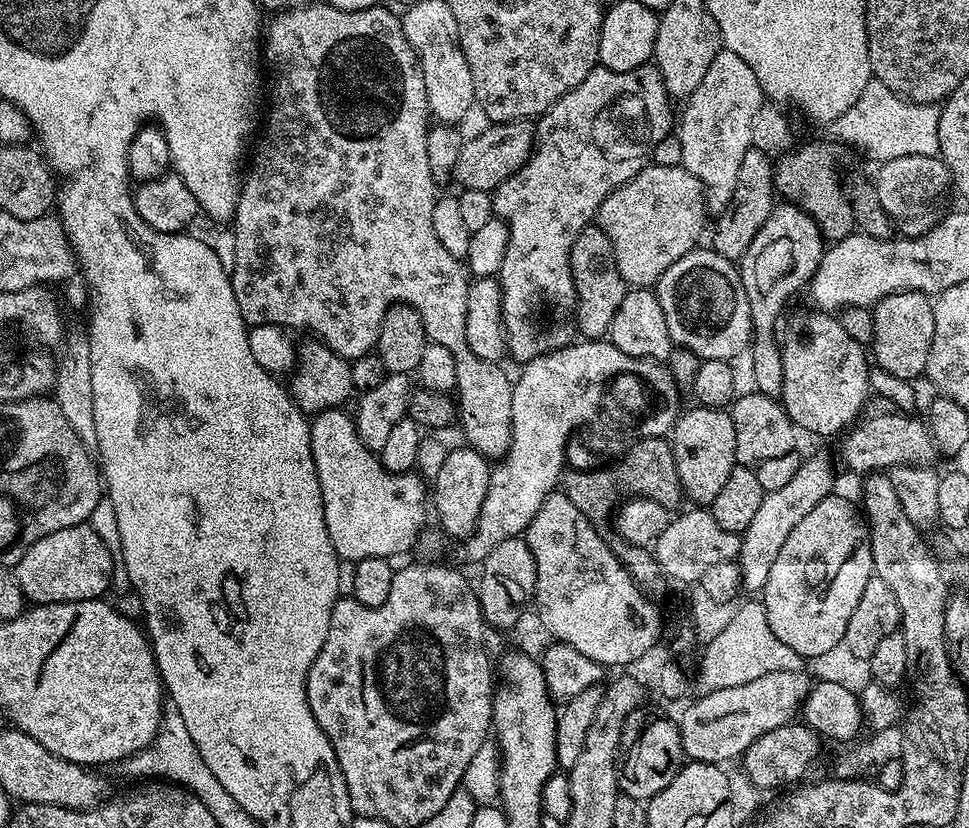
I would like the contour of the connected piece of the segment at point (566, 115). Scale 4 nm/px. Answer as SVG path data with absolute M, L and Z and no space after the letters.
M649 62L625 72L612 72L609 68L597 66L590 70L590 74L586 74L586 78L582 78L582 82L578 82L578 86L574 86L574 90L570 90L565 96L558 98L558 102L554 102L549 106L548 111L539 117L534 128L532 156L517 172L510 174L508 178L501 182L495 192L491 193L493 213L508 225L508 245L506 246L506 254L502 258L498 279L502 290L504 338L509 357L513 356L514 359L520 360L519 362L527 362L539 356L544 356L548 352L557 352L559 348L564 348L567 344L573 343L578 332L576 326L576 287L570 266L570 250L574 246L574 240L578 238L578 234L582 234L582 230L587 224L593 223L597 219L605 198L618 185L634 179L646 166L646 161L651 157L654 146L658 146L658 142L662 142L662 138L666 138L673 131L674 112L672 116L672 104L674 105L673 97L668 95L666 86L662 82L660 69L656 67L655 63Z

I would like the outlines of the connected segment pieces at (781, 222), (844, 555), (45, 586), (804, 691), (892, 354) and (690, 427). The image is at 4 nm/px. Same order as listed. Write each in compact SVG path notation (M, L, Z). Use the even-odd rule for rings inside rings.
M782 202L773 207L770 218L763 223L762 229L750 242L749 249L738 261L742 286L750 305L752 339L749 341L748 355L753 387L768 397L781 397L785 382L781 356L783 349L778 332L776 336L776 324L788 300L811 283L826 251L825 242L820 227L804 210L791 202Z
M839 494L828 496L786 538L762 593L766 618L781 642L801 658L824 656L843 645L850 614L873 576L868 525L861 509Z
M75 524L66 530L54 530L46 538L38 538L22 554L14 566L14 575L25 601L36 606L94 600L105 595L107 588L113 587L112 566L114 558L87 524Z
M782 670L743 686L697 695L697 700L678 720L685 757L689 761L721 766L727 765L727 760L739 761L748 747L762 738L762 734L770 734L770 730L778 730L778 726L786 726L797 719L808 698L810 679L806 672Z
M895 292L882 298L871 309L874 322L873 340L870 345L870 356L875 367L894 374L894 378L919 381L928 371L928 355L934 342L934 304L923 292Z
M692 406L692 409L681 411L675 417L676 425L672 428L670 443L672 453L676 459L676 473L684 490L687 499L696 506L711 506L714 498L718 498L726 478L730 478L730 470L737 467L736 447L734 446L734 422L727 411L719 408L705 408L703 406Z

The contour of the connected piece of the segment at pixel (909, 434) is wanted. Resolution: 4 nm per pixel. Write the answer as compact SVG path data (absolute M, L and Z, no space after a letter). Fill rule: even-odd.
M895 414L869 421L860 420L843 437L845 440L840 448L840 456L844 459L845 466L852 472L867 474L873 470L888 470L898 464L931 465L932 459L937 459L938 453L932 444L927 423L923 419L915 420L916 418L912 414Z

